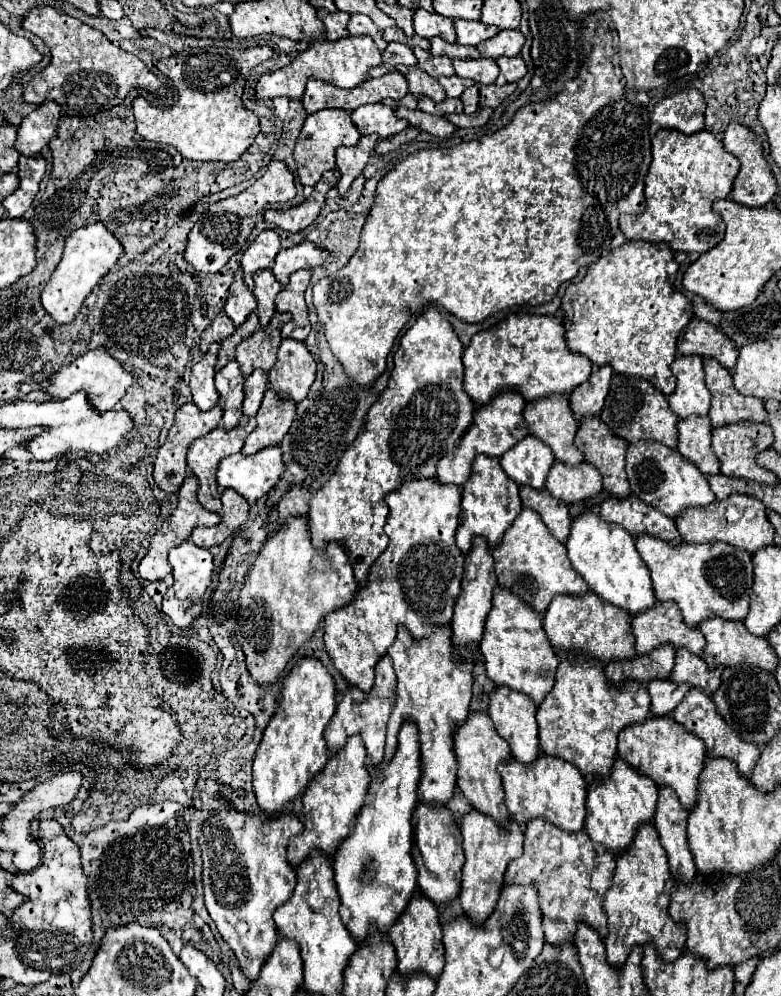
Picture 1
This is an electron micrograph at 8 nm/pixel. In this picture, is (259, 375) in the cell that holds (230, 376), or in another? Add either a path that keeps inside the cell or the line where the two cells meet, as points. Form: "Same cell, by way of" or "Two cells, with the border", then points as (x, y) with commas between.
Two cells, with the border (243, 415), (243, 385), (245, 382), (245, 377)

